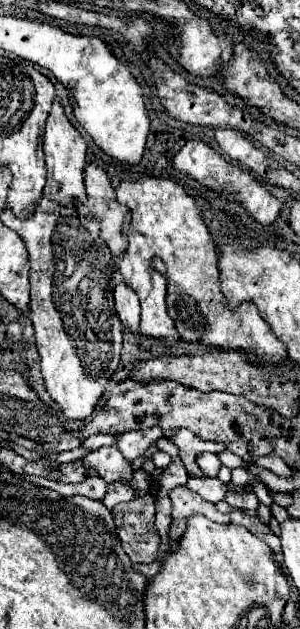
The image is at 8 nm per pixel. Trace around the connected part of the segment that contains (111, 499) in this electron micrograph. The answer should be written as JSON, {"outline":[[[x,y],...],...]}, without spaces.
{"outline":[[[116,481],[110,485],[107,494],[103,499],[103,503],[111,510],[121,502],[130,501],[137,493],[138,492],[131,488],[126,482]]]}

